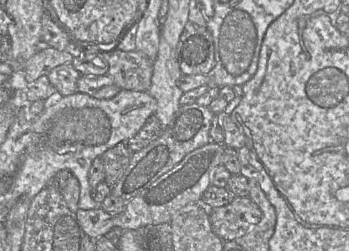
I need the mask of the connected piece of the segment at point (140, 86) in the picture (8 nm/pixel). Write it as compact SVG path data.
M118 48L104 53L108 62L107 75L120 90L148 92L151 86L154 61L137 50L121 51Z

